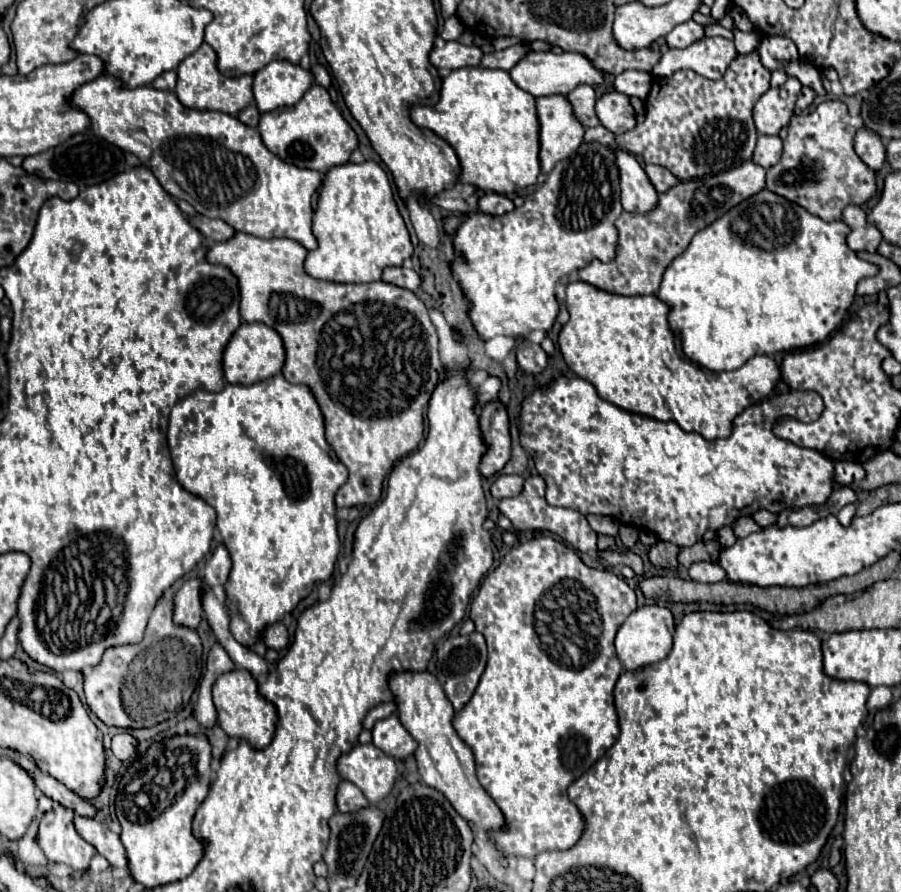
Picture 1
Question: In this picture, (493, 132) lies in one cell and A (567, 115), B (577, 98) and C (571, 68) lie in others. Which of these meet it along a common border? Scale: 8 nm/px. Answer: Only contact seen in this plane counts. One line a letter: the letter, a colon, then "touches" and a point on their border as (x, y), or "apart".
A: touches (539, 137)
B: apart
C: touches (519, 86)

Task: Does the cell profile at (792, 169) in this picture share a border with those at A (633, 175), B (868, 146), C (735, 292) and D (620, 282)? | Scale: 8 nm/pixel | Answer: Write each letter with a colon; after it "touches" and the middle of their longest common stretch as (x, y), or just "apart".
A: apart
B: touches (859, 156)
C: touches (802, 206)
D: touches (765, 179)

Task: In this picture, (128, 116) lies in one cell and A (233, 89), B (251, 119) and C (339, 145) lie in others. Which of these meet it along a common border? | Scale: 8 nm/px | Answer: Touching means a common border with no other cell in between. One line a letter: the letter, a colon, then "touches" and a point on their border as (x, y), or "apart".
A: touches (202, 109)
B: touches (245, 123)
C: touches (285, 159)

